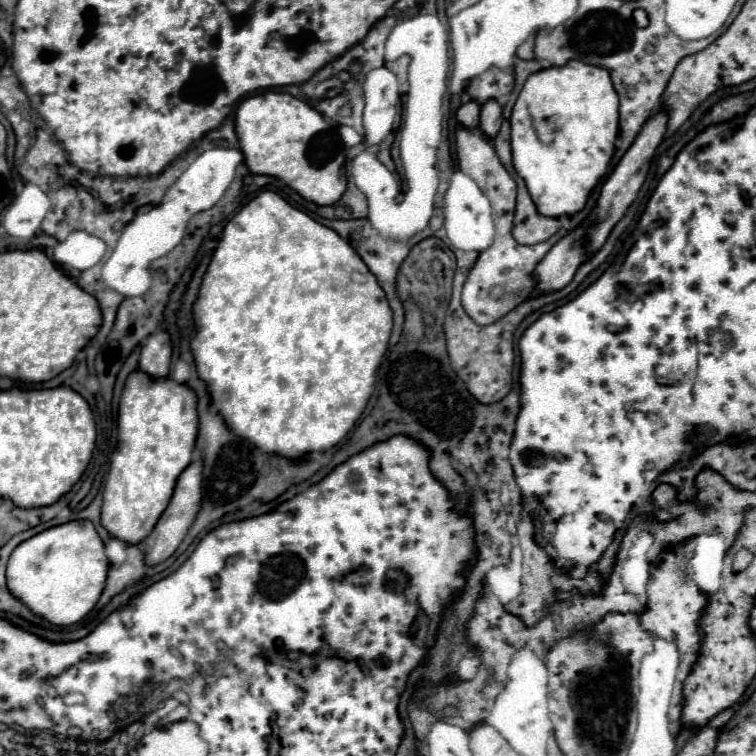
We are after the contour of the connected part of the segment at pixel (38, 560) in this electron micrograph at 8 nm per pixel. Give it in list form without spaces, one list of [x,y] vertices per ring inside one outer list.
[[[76,520],[48,528],[16,546],[8,560],[6,578],[8,590],[12,590],[32,614],[54,626],[70,626],[96,606],[104,590],[108,568],[104,544],[94,524],[90,520]]]

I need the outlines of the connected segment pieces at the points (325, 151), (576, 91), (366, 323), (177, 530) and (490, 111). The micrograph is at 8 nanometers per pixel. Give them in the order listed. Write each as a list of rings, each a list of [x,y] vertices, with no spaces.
[[[282,92],[248,96],[236,110],[236,136],[250,172],[280,178],[302,198],[320,206],[336,204],[344,194],[346,174],[342,172],[346,146],[340,140],[338,128],[332,128],[328,120],[306,102]]]
[[[572,60],[572,62],[564,64],[564,66],[546,68],[546,70],[540,70],[536,74],[532,74],[526,80],[524,88],[520,90],[520,94],[518,94],[518,100],[516,100],[514,110],[512,110],[510,124],[512,124],[512,158],[514,158],[514,168],[516,168],[518,176],[524,178],[526,186],[528,186],[528,192],[532,194],[532,200],[536,202],[536,210],[540,210],[540,214],[552,214],[552,218],[558,218],[562,214],[576,214],[576,212],[580,212],[586,206],[586,200],[588,200],[588,194],[592,192],[592,188],[606,174],[608,162],[610,162],[610,158],[614,154],[614,142],[616,142],[616,132],[618,132],[618,94],[616,94],[614,86],[612,86],[608,70],[584,64],[580,60]]]
[[[272,190],[260,192],[246,206],[242,206],[240,212],[224,226],[218,246],[210,258],[208,270],[202,278],[198,298],[192,306],[192,320],[194,338],[190,342],[190,352],[194,356],[198,376],[208,388],[212,406],[224,418],[224,424],[228,426],[228,430],[232,430],[232,434],[252,442],[258,450],[264,450],[264,454],[280,454],[282,458],[308,458],[308,454],[324,452],[336,446],[354,428],[370,396],[374,394],[376,372],[382,356],[386,354],[392,332],[392,310],[388,306],[386,294],[380,288],[376,276],[364,264],[364,260],[354,252],[354,248],[334,230],[322,226],[308,214],[290,206],[282,196]]]
[[[192,462],[178,478],[174,496],[168,504],[168,508],[164,510],[164,514],[160,516],[158,524],[154,526],[152,534],[140,544],[144,546],[144,562],[148,562],[148,566],[158,566],[162,564],[166,558],[170,558],[174,554],[174,550],[180,546],[180,542],[184,540],[188,528],[192,526],[198,510],[200,510],[200,500],[202,500],[202,462]]]
[[[488,100],[482,110],[480,110],[480,130],[488,136],[494,138],[500,130],[500,120],[502,118],[502,108],[496,100]]]

